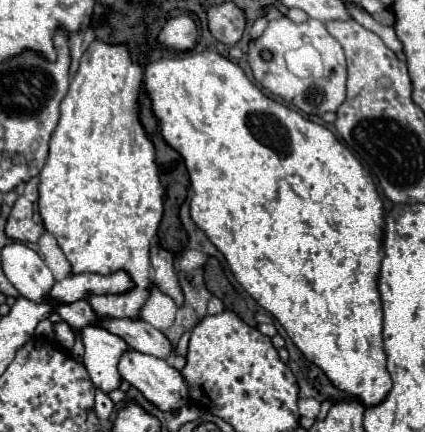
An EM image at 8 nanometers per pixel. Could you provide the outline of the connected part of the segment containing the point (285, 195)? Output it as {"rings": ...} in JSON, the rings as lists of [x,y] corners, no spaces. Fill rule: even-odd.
{"rings":[[[205,50],[205,52],[187,52],[181,56],[173,58],[161,58],[157,62],[149,62],[145,66],[145,94],[151,100],[151,110],[155,118],[159,120],[161,126],[161,136],[165,142],[177,150],[187,166],[189,178],[191,178],[191,190],[193,198],[189,204],[189,212],[193,222],[205,232],[205,236],[213,242],[213,246],[225,256],[235,280],[251,294],[251,298],[265,308],[269,314],[273,314],[281,326],[285,328],[287,336],[295,342],[295,346],[305,354],[305,358],[313,364],[317,364],[329,380],[349,396],[361,398],[365,406],[375,406],[379,404],[387,392],[391,390],[391,376],[385,368],[387,354],[383,350],[383,308],[381,308],[381,294],[377,288],[377,278],[381,270],[381,260],[383,252],[383,228],[385,228],[385,212],[383,212],[383,202],[377,194],[377,188],[373,184],[371,174],[361,166],[361,162],[356,158],[352,150],[337,136],[327,130],[325,126],[307,120],[307,118],[293,107],[279,104],[265,96],[243,72],[243,68],[229,58],[221,56],[219,52]]]}

